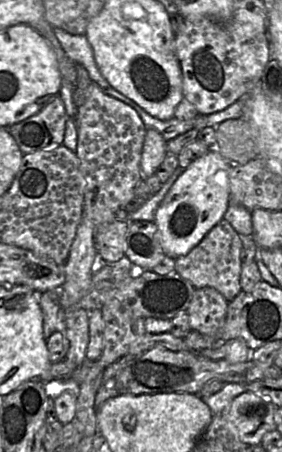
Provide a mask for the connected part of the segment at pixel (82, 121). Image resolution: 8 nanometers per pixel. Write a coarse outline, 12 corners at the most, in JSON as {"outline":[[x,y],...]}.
{"outline":[[94,81],[75,119],[85,217],[116,220],[147,126]]}

